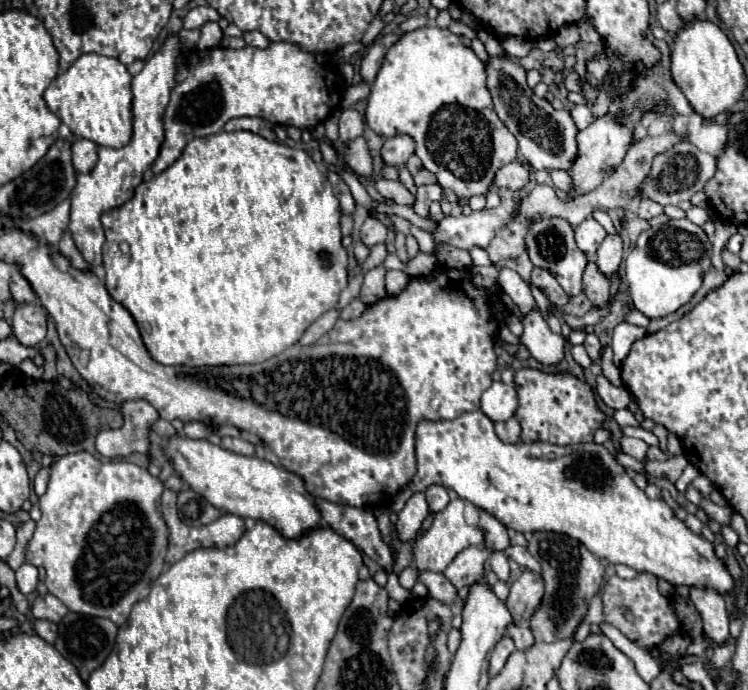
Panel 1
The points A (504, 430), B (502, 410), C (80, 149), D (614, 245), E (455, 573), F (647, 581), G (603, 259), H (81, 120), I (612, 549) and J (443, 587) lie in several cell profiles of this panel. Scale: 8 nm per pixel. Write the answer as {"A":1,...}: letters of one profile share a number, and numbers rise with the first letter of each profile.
{"A":1,"B":2,"C":3,"D":4,"E":5,"F":6,"G":4,"H":7,"I":8,"J":9}

